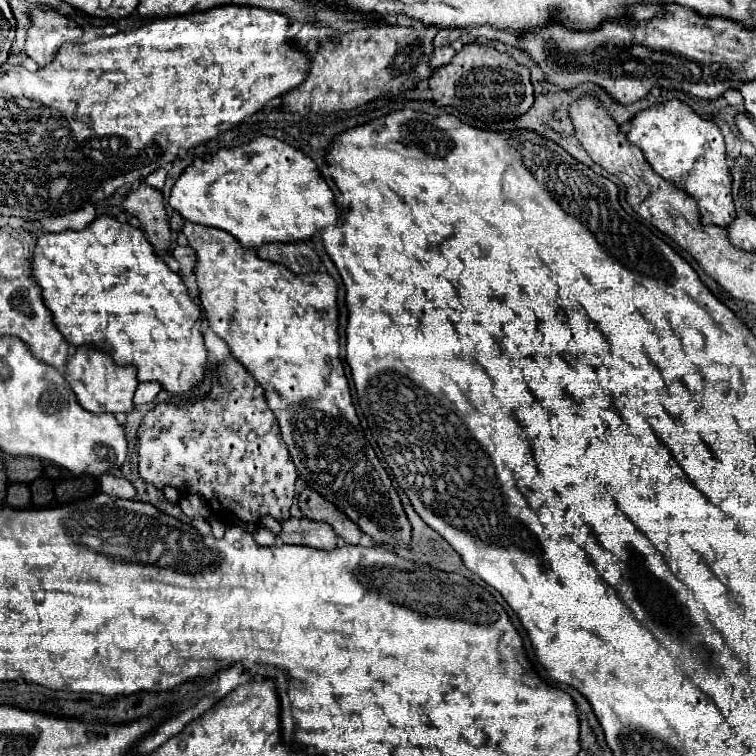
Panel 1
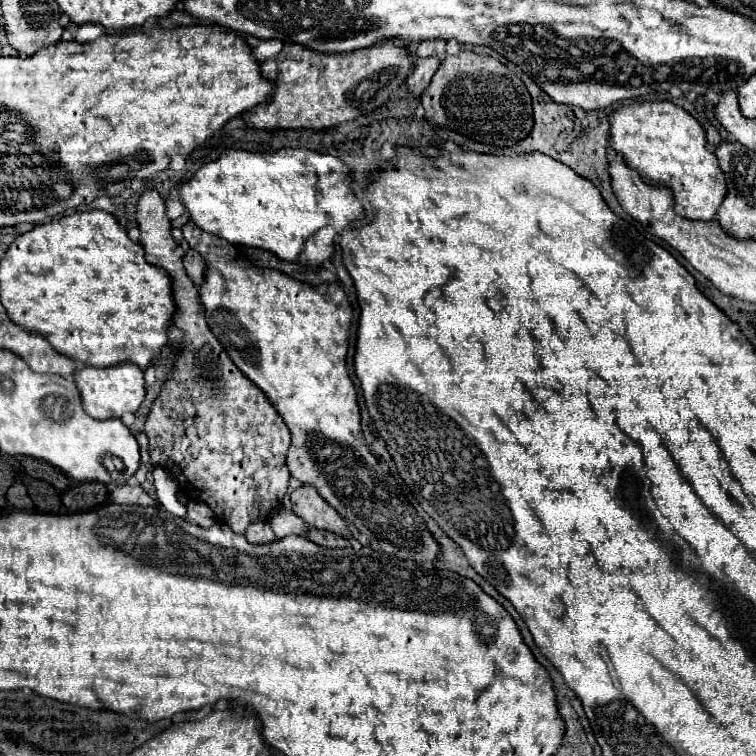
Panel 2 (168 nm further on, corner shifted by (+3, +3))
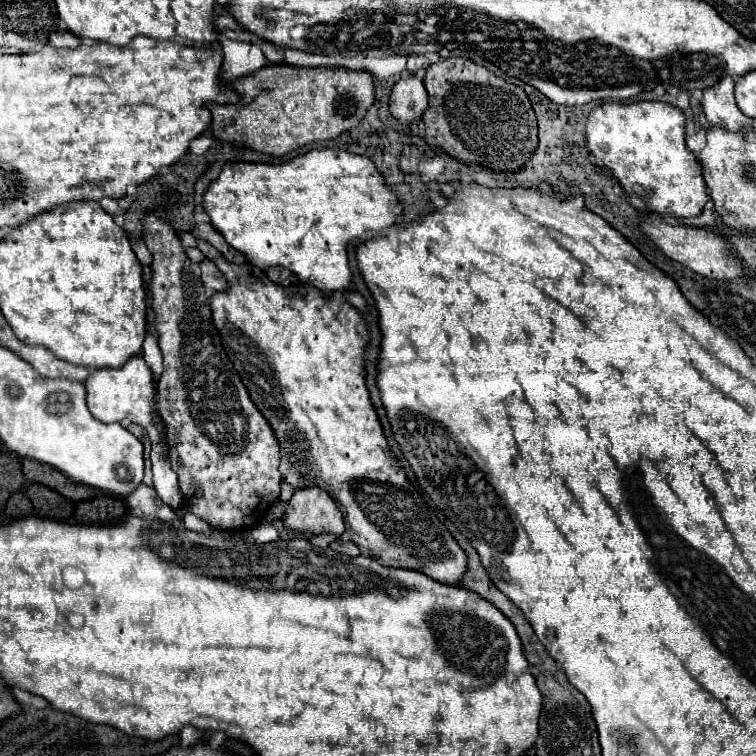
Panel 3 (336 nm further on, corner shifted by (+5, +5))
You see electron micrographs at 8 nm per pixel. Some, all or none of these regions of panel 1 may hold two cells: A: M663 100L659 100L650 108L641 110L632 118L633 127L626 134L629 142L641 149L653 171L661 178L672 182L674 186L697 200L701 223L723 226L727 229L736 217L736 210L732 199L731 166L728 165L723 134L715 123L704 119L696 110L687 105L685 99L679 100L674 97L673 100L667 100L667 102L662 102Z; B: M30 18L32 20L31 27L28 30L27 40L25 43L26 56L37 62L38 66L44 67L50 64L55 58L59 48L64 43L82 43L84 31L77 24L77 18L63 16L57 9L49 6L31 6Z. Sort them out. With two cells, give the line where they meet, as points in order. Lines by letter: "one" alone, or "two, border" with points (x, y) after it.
A: one
B: one

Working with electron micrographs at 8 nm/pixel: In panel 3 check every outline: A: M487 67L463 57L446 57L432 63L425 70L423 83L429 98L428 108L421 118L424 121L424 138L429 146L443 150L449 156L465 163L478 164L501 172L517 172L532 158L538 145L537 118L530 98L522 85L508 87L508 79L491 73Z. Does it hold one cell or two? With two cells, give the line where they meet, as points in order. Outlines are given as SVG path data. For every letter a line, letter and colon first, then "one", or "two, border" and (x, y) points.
A: one

